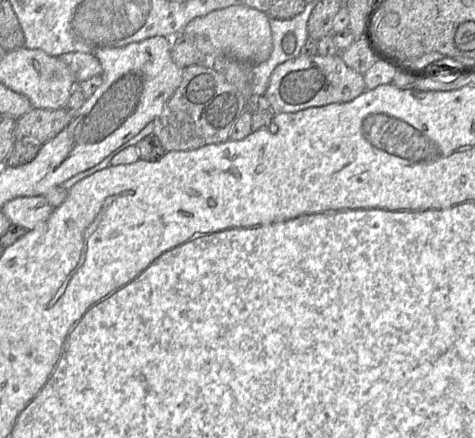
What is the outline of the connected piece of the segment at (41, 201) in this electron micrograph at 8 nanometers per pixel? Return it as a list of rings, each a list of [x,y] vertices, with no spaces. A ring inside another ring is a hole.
[[[22,196],[5,203],[1,211],[11,224],[31,231],[46,221],[53,209],[44,196]]]

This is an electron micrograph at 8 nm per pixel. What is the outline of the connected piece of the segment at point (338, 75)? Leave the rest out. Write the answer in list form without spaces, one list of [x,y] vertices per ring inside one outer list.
[[[340,53],[334,56],[300,54],[295,59],[288,60],[274,69],[264,95],[276,115],[333,103],[351,102],[365,90],[363,75],[348,67]]]

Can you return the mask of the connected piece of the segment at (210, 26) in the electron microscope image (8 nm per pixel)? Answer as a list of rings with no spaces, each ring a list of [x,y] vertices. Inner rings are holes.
[[[239,3],[210,12],[189,22],[181,34],[206,36],[215,56],[224,56],[240,62],[257,65],[265,62],[273,49],[270,17],[267,13]]]

